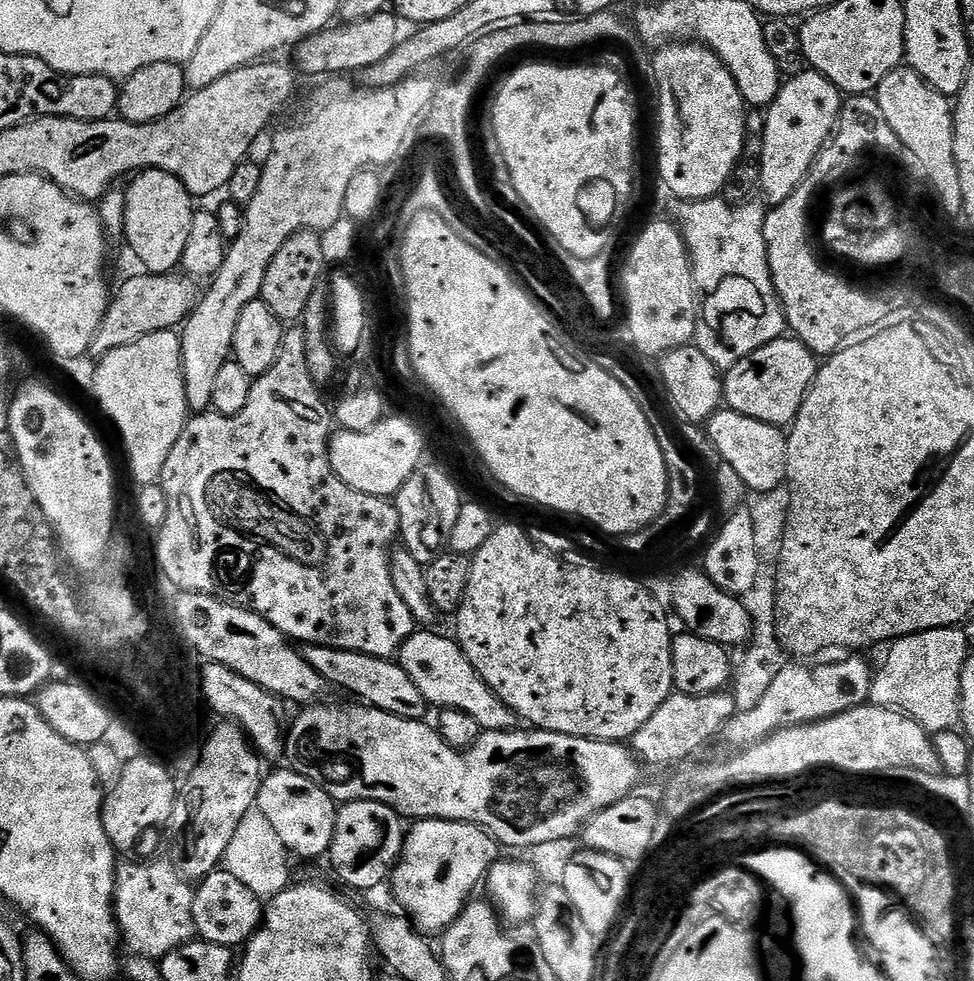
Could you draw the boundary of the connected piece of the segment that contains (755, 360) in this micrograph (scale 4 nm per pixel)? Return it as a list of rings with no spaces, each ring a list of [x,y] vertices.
[[[783,336],[748,355],[725,371],[723,392],[725,405],[776,427],[791,425],[819,368],[815,353],[800,340]]]

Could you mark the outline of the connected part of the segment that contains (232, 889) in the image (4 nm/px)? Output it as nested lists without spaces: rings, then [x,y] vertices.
[[[221,870],[214,871],[194,888],[196,936],[230,949],[243,946],[259,930],[264,920],[265,907],[265,901],[257,897],[245,883],[234,878],[234,875]]]

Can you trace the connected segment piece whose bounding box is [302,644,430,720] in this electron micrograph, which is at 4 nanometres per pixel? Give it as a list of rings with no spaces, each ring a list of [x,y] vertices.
[[[317,644],[307,645],[303,649],[306,662],[328,681],[329,685],[345,688],[349,697],[363,702],[365,705],[377,708],[383,712],[394,714],[398,718],[407,720],[424,720],[430,705],[426,698],[422,698],[422,690],[410,682],[410,674],[395,659],[367,656],[354,650],[341,648],[327,648]]]

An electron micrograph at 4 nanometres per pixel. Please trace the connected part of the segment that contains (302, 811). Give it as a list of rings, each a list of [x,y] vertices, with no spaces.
[[[291,770],[272,772],[269,776],[267,773],[260,781],[256,806],[262,810],[271,826],[274,826],[275,833],[282,838],[293,857],[316,860],[319,856],[329,855],[334,842],[338,804],[330,798],[330,794],[326,794],[321,784]]]

